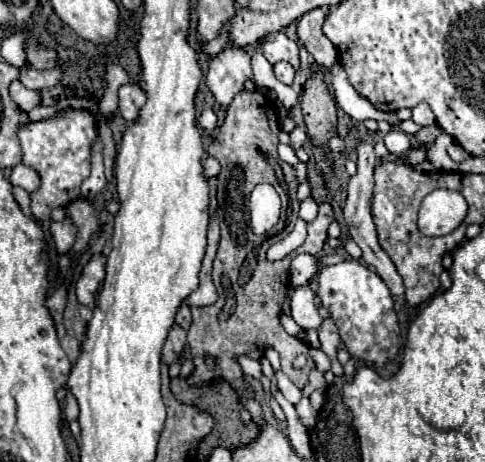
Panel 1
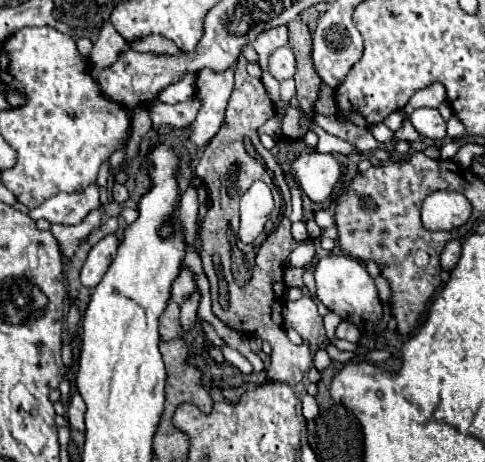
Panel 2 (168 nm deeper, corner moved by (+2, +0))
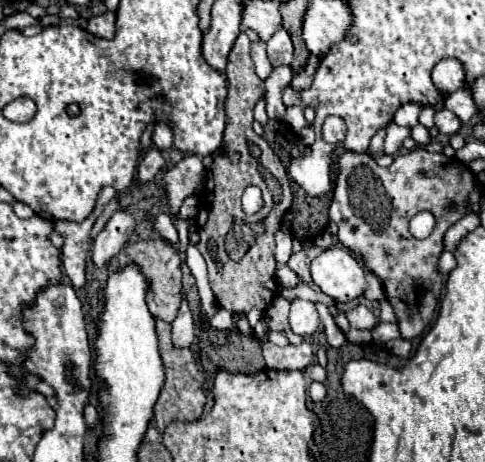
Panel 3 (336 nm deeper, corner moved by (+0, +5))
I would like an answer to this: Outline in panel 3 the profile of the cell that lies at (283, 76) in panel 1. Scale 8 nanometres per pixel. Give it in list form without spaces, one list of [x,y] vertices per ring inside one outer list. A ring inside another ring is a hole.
[[[284,29],[274,33],[272,39],[268,41],[268,59],[270,59],[272,67],[282,67],[282,65],[290,65],[292,63],[294,49],[292,49],[290,35]]]

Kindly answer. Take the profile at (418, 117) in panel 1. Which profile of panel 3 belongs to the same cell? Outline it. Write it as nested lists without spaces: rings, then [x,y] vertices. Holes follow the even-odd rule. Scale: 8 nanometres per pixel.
[[[440,109],[440,111],[434,113],[434,125],[438,127],[440,133],[444,133],[444,135],[454,135],[454,133],[458,133],[458,129],[460,129],[462,123],[460,123],[460,119],[458,119],[452,111]]]

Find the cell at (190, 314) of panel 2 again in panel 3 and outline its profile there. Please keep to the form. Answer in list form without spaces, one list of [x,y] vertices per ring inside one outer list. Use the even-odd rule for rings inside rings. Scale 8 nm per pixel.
[[[182,301],[176,319],[172,321],[172,341],[174,347],[188,347],[194,341],[194,315],[188,301]]]

